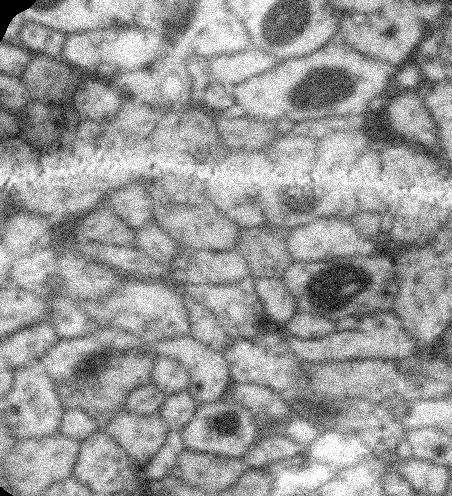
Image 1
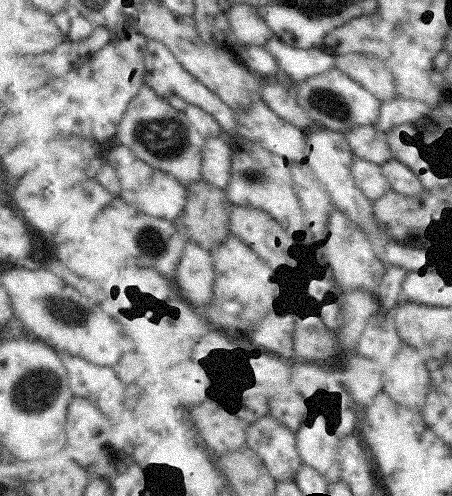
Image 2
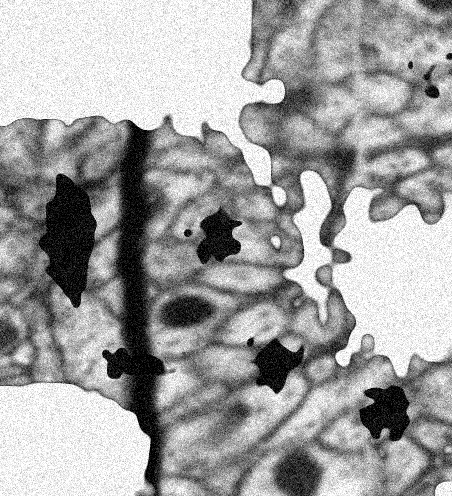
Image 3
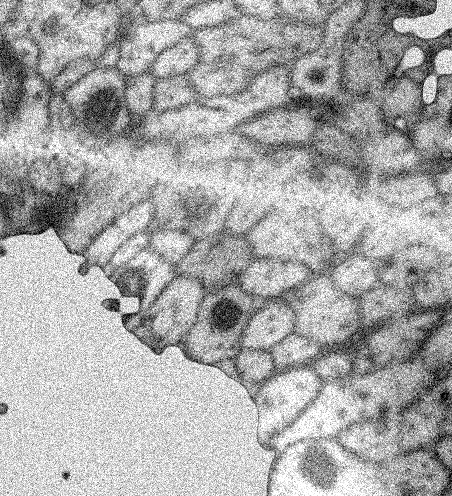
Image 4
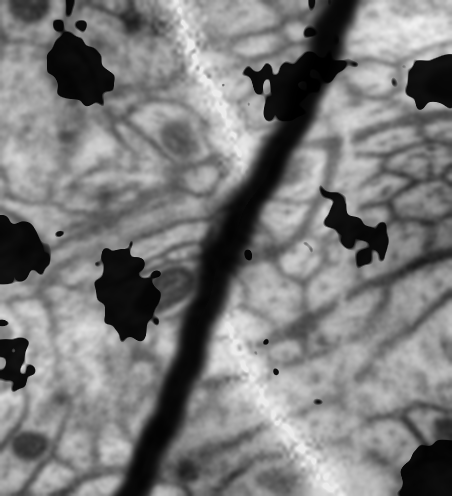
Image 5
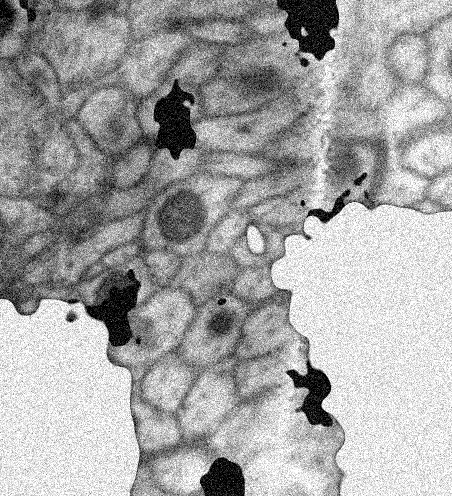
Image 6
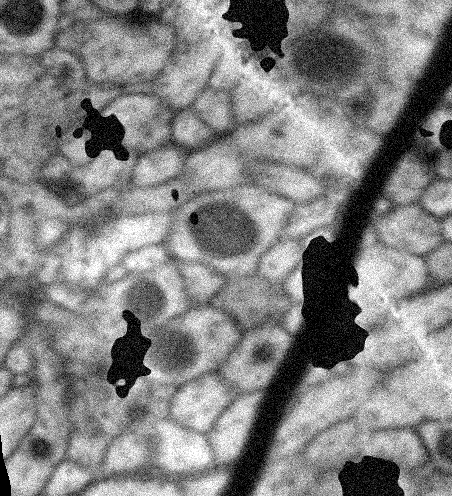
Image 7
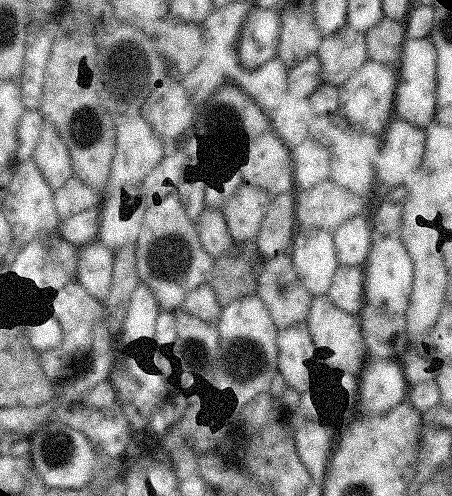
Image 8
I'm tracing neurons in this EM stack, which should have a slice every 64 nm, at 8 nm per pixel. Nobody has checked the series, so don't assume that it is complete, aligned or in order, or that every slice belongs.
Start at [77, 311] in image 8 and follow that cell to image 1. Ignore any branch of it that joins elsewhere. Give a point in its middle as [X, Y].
[265, 450]

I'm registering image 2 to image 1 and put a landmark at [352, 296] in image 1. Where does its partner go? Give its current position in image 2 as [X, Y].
[161, 121]

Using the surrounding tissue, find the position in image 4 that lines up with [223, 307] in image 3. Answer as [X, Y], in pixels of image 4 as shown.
[244, 311]

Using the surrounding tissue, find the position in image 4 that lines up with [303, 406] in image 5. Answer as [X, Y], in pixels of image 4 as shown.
[351, 423]

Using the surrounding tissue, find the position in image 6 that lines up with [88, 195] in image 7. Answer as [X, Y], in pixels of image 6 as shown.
[75, 206]

